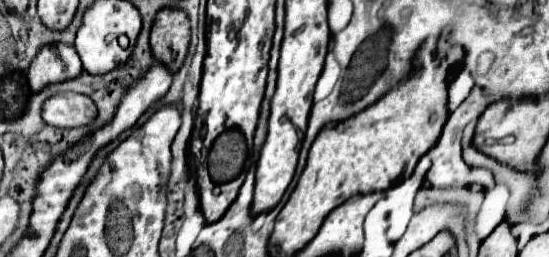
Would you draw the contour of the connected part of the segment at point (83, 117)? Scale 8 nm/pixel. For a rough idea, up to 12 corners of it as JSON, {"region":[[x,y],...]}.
{"region":[[76,92],[46,100],[44,122],[88,126],[98,116],[92,98]]}

